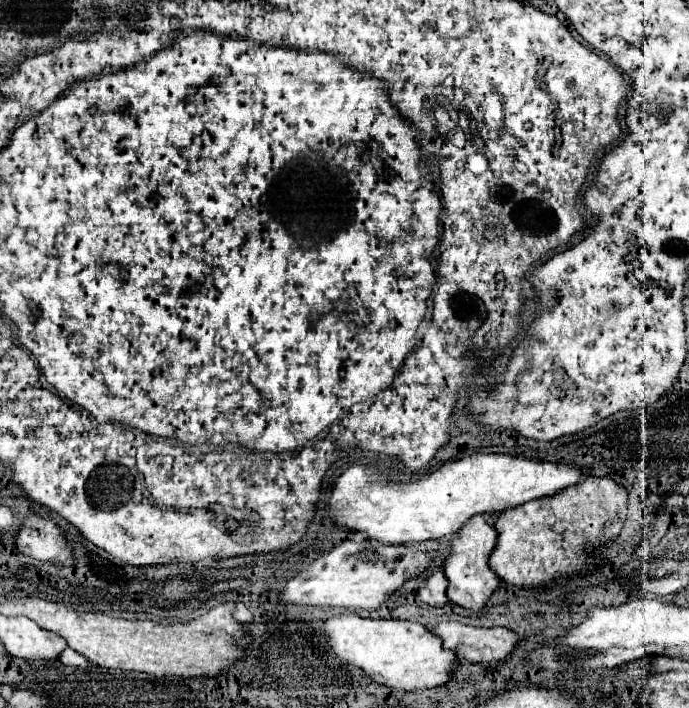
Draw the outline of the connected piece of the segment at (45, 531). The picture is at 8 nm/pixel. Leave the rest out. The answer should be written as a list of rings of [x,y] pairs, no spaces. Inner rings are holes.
[[[37,515],[23,519],[23,527],[17,535],[17,547],[43,563],[61,563],[71,565],[73,555],[61,533],[61,529],[51,521]]]

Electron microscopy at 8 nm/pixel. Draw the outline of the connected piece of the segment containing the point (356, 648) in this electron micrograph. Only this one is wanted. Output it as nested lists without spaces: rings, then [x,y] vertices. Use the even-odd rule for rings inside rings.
[[[343,613],[323,621],[323,637],[335,659],[363,669],[375,683],[391,689],[413,691],[443,685],[449,679],[453,661],[457,661],[453,651],[443,649],[439,637],[415,621],[365,619],[355,613]]]

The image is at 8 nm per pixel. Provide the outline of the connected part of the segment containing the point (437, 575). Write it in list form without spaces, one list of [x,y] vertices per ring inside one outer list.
[[[431,567],[429,575],[421,577],[421,587],[419,587],[417,593],[419,593],[419,599],[423,603],[439,607],[439,605],[449,603],[449,599],[445,595],[445,589],[447,589],[447,579],[443,575],[443,569],[441,567]]]

